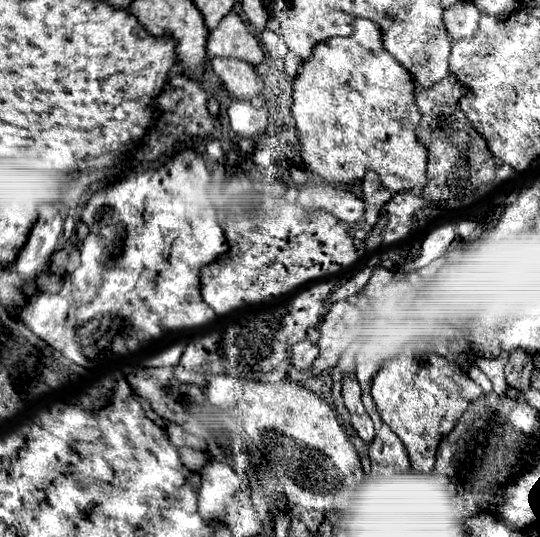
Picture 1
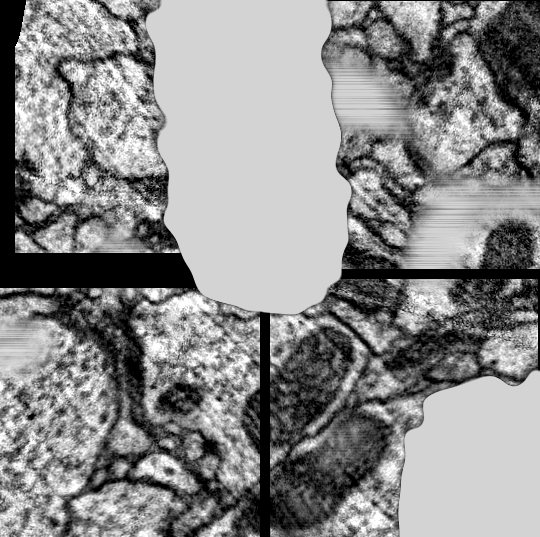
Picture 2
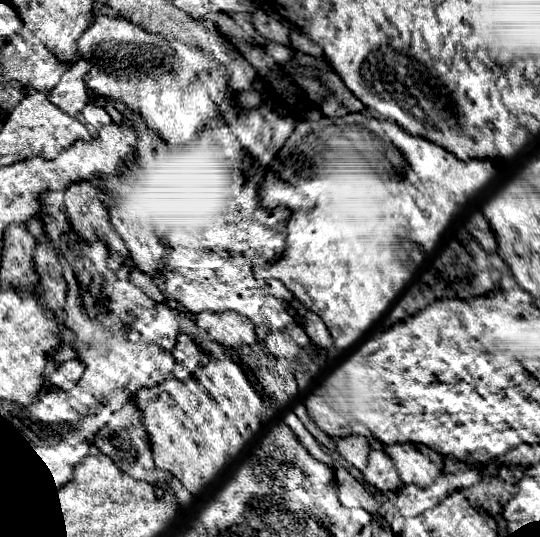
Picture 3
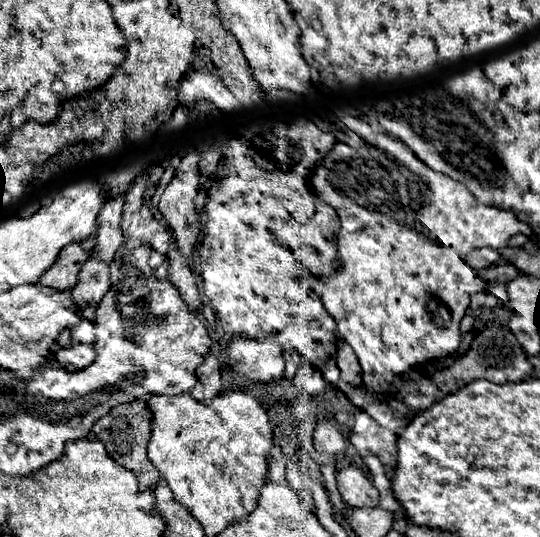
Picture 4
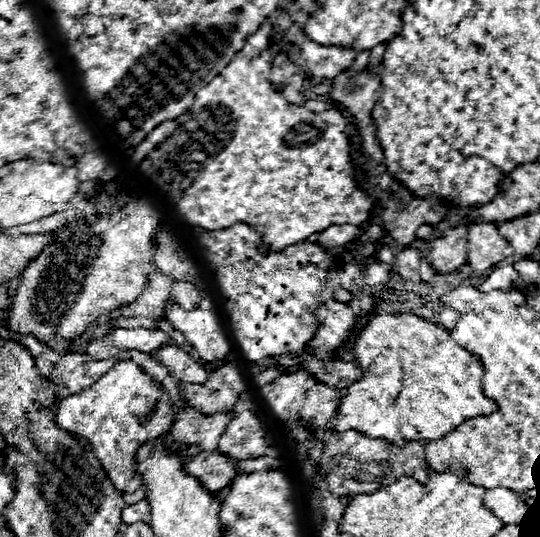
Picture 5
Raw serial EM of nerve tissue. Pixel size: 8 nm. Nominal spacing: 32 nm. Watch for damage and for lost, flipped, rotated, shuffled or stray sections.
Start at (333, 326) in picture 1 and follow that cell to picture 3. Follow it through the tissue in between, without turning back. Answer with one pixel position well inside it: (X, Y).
(132, 224)

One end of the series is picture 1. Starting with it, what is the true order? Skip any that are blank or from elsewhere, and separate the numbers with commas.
1, 2, 5, 4, 3

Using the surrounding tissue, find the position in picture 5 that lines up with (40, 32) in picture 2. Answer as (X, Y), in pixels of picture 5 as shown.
(520, 433)

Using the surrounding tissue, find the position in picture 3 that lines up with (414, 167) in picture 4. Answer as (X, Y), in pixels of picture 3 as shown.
(398, 140)

